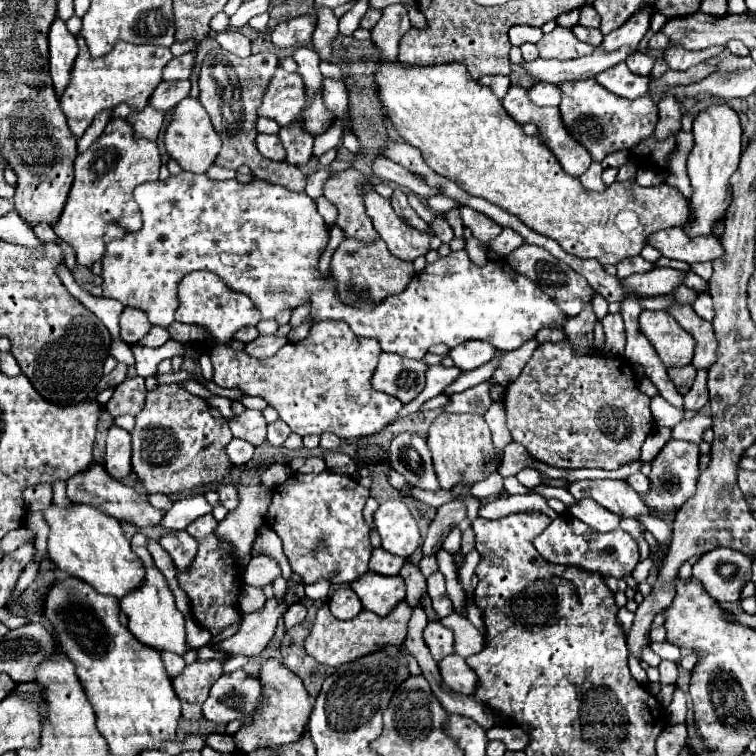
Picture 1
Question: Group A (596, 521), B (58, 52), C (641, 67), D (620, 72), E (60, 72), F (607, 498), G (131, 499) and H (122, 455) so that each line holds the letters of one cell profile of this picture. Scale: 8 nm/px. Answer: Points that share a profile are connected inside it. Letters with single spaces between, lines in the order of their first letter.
A
B E
C
D
F
G
H

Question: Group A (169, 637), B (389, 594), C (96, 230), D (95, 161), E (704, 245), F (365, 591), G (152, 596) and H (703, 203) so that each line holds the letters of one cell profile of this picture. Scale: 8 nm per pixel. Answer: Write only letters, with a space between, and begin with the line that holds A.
A G
B F
C D
E
H

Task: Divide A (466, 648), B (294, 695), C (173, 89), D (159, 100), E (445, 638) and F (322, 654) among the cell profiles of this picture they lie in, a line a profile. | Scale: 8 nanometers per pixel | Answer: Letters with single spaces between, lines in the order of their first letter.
A
B
C D
E
F

